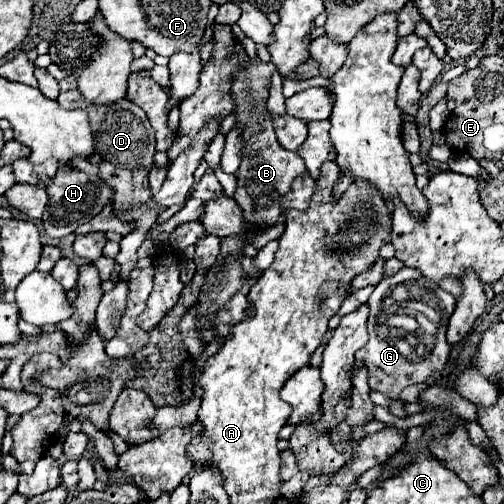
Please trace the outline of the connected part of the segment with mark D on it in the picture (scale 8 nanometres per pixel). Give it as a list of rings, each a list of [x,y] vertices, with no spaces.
[[[68,90],[68,92],[60,92],[58,102],[64,108],[84,108],[90,116],[90,124],[92,124],[92,132],[94,132],[94,140],[96,146],[94,150],[100,154],[100,158],[112,162],[114,166],[120,168],[146,168],[152,170],[154,166],[154,132],[152,126],[148,124],[148,120],[144,118],[142,108],[138,108],[136,104],[132,104],[130,100],[120,100],[118,104],[112,106],[96,106],[96,104],[86,104],[84,98],[78,94],[78,90]]]

